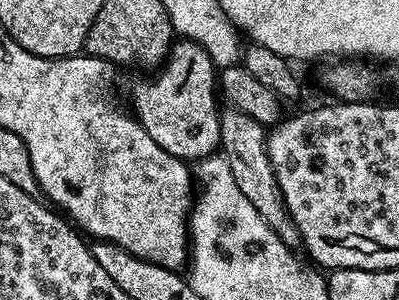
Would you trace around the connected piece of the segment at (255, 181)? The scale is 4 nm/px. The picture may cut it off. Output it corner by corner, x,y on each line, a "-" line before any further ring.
231,110
231,113
219,117
219,138
221,141
222,155
228,165
234,165
230,172
230,179
241,188
241,193
253,202
261,217
274,230
279,239
288,246
295,246
300,243
299,231
293,222
293,218
287,212
287,207
281,194
281,186
277,182
275,168
267,153
267,136
264,125
259,124
249,114
238,110

